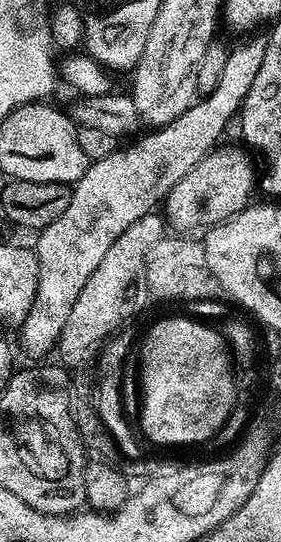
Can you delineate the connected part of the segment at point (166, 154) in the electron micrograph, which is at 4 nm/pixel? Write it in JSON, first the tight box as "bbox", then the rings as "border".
{"bbox":[17,40,265,360],"border":[[[258,40],[258,42],[246,42],[235,50],[231,49],[226,55],[226,67],[220,76],[220,84],[216,84],[213,92],[199,97],[193,106],[188,107],[180,116],[176,116],[176,120],[172,120],[167,126],[159,126],[146,132],[150,134],[144,135],[139,142],[134,142],[131,146],[123,145],[114,150],[112,156],[104,156],[104,160],[90,162],[84,176],[73,183],[68,208],[64,208],[64,212],[60,212],[60,216],[56,216],[52,224],[42,227],[37,235],[38,243],[33,243],[32,246],[38,256],[38,287],[32,306],[28,308],[28,314],[24,316],[17,331],[18,338],[22,341],[22,350],[30,360],[45,359],[42,357],[49,350],[51,353],[57,347],[60,328],[64,328],[64,323],[68,320],[68,312],[72,312],[72,304],[76,304],[76,296],[80,296],[84,284],[88,284],[88,276],[96,272],[96,264],[104,260],[104,255],[108,252],[108,248],[112,248],[115,240],[124,236],[124,232],[128,232],[128,228],[132,228],[136,220],[151,213],[159,204],[165,203],[172,188],[183,180],[207,153],[223,141],[221,138],[226,130],[226,124],[233,114],[235,117],[241,111],[244,96],[248,96],[248,88],[252,88],[252,80],[256,80],[256,72],[260,72],[260,64],[264,64],[265,47],[265,41]]]}

